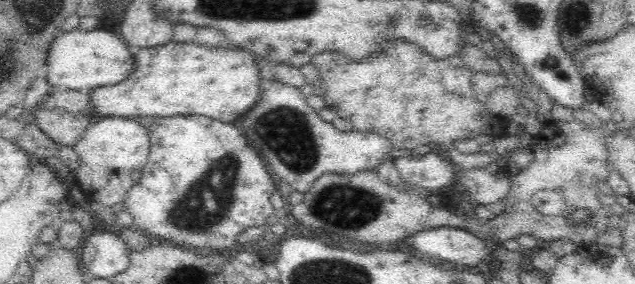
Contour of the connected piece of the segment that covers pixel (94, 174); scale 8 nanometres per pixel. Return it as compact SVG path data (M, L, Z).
M119 117L94 118L90 123L83 136L77 141L73 149L79 159L79 166L74 172L75 183L77 183L80 191L85 199L89 202L97 202L109 207L115 206L117 203L123 203L125 195L129 193L129 189L139 183L141 173L147 163L149 157L149 135L147 131L133 119L119 119Z

